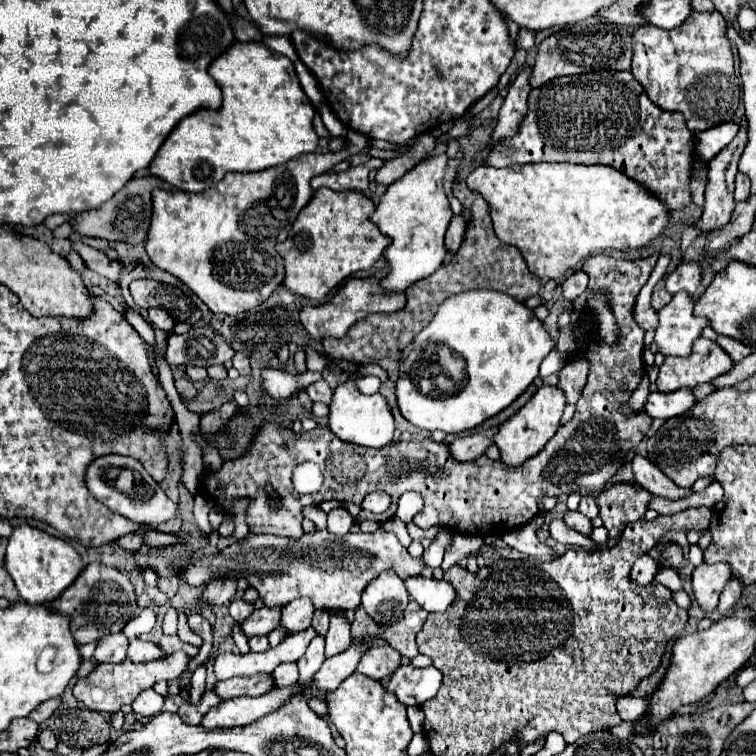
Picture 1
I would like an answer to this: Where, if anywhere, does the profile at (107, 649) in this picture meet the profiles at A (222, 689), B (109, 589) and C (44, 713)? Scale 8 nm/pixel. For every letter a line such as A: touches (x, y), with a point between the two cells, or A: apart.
A: apart
B: touches (110, 634)
C: apart

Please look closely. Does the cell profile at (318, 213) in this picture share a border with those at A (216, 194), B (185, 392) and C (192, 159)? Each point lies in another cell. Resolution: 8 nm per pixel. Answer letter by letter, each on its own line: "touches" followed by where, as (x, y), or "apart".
A: touches (287, 237)
B: apart
C: apart

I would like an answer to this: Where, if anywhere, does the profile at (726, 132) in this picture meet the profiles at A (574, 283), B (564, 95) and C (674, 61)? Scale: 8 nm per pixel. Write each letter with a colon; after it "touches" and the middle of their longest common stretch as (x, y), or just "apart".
A: apart
B: touches (695, 144)
C: touches (714, 127)

